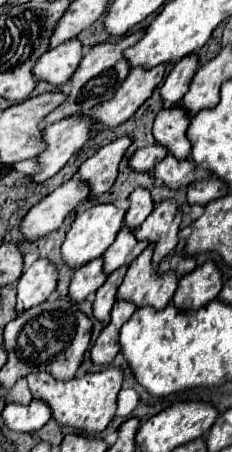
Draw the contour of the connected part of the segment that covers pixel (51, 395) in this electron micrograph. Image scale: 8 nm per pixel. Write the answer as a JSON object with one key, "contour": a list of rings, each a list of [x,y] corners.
{"contour":[[[107,368],[95,374],[85,374],[81,378],[73,378],[67,382],[55,380],[51,374],[29,374],[29,390],[35,400],[45,400],[51,408],[51,416],[59,426],[69,426],[79,430],[85,436],[95,436],[103,432],[109,420],[115,416],[117,410],[117,394],[121,390],[123,374],[117,368]]]}

